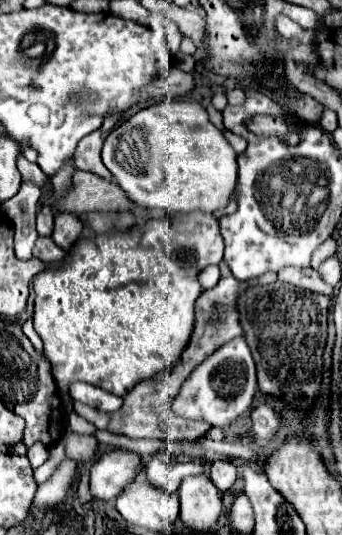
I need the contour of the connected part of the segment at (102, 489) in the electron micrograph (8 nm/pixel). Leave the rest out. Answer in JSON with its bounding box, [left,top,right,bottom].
[91,451,141,501]

